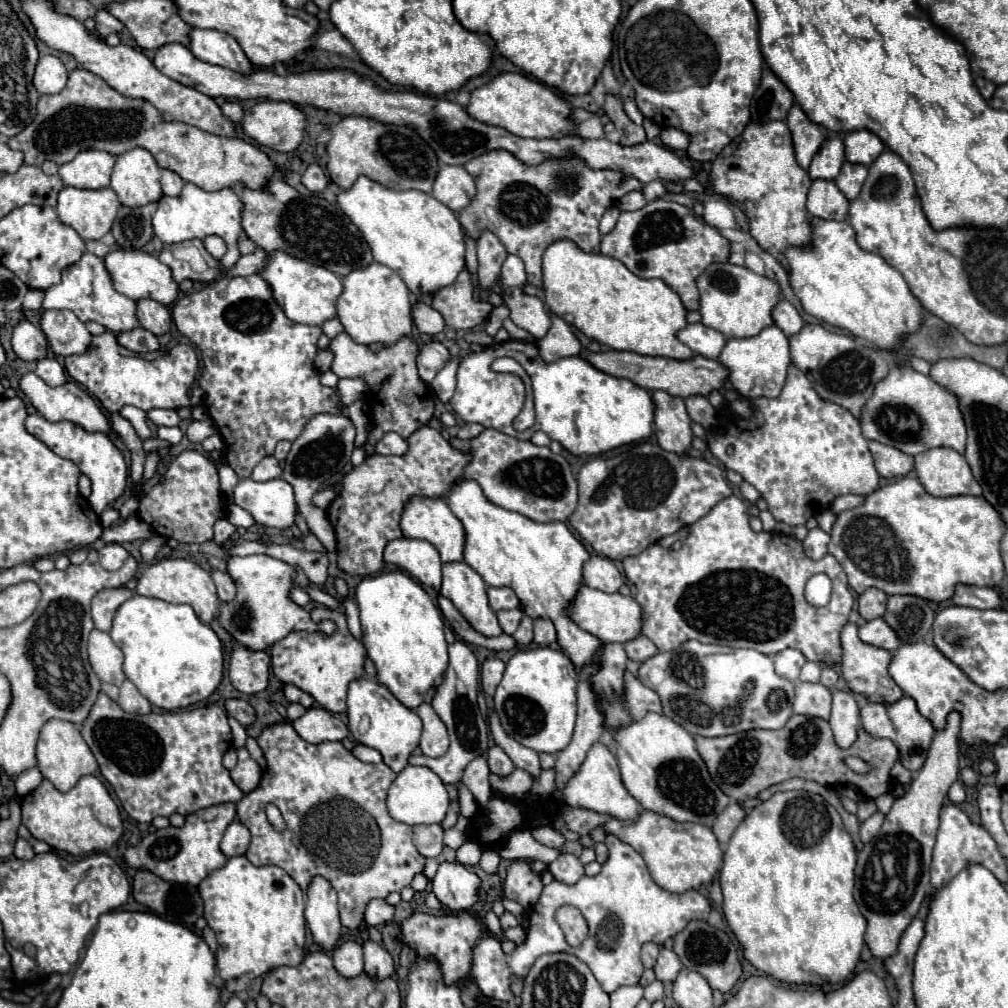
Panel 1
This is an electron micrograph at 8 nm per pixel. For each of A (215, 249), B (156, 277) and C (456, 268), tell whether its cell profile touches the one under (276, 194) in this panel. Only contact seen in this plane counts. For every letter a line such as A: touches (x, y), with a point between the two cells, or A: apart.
A: apart
B: apart
C: touches (359, 230)

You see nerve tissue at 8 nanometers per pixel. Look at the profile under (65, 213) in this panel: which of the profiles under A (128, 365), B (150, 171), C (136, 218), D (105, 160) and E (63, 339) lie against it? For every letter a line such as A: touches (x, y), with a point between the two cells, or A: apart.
A: apart
B: touches (116, 195)
C: touches (114, 218)
D: touches (86, 188)
E: apart

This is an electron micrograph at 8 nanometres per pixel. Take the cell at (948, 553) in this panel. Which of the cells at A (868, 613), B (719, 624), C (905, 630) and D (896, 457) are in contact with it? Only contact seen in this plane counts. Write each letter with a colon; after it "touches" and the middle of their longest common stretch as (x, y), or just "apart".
A: touches (873, 587)
B: touches (844, 572)
C: touches (912, 595)
D: touches (897, 477)

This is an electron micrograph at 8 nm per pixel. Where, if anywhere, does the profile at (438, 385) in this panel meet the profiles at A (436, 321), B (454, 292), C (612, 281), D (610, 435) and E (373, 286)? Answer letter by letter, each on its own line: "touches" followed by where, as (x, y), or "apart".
A: apart
B: apart
C: apart
D: touches (455, 380)
E: apart

